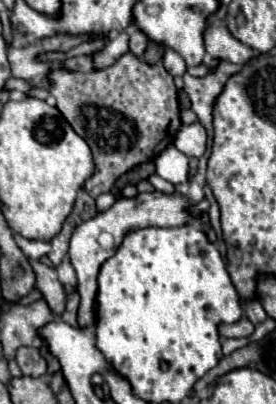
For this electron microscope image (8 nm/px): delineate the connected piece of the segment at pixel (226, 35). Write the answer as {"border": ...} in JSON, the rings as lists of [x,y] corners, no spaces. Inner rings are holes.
{"border":[[[207,26],[203,40],[207,54],[213,58],[229,60],[235,64],[247,64],[255,56],[255,50],[233,38],[225,26]]]}

